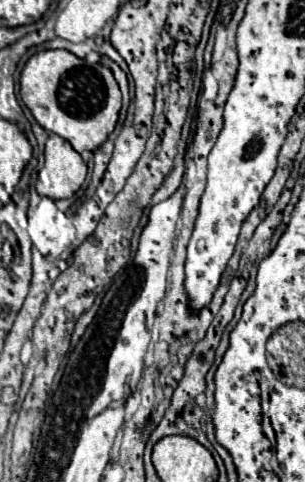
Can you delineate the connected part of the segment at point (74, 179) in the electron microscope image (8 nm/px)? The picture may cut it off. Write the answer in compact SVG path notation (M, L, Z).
M49 135L45 143L45 163L37 177L37 193L49 199L71 197L85 181L87 165L63 137Z

